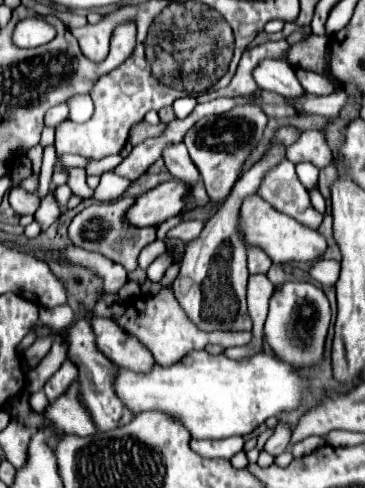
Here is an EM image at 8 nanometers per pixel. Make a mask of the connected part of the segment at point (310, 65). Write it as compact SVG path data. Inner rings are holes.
M308 36L304 42L290 46L288 60L296 68L314 70L322 76L326 76L330 82L332 76L328 76L328 38L326 36Z

